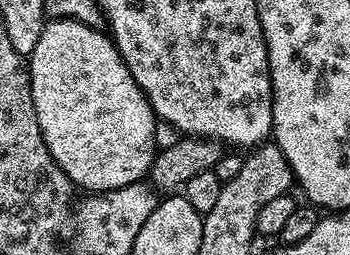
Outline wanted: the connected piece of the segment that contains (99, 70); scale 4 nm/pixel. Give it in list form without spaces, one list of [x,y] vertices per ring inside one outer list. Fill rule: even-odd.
[[[70,18],[50,20],[45,23],[40,32],[40,40],[36,40],[36,48],[28,55],[30,79],[32,80],[32,104],[36,104],[36,120],[40,124],[40,132],[44,136],[44,144],[48,144],[48,152],[52,152],[52,160],[60,164],[60,168],[74,181],[75,187],[88,190],[86,192],[105,192],[118,190],[133,182],[143,181],[149,175],[156,157],[154,150],[154,122],[156,115],[150,107],[150,101],[144,96],[142,89],[136,84],[132,72],[124,64],[118,49],[114,47],[114,39],[109,33],[93,26],[86,26],[83,22],[74,22]]]

